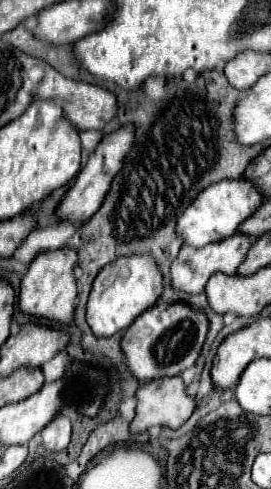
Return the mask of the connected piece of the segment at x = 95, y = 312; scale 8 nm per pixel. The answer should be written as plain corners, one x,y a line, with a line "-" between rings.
148,254
142,256
122,256
100,270
94,280
90,300
88,300
88,324
96,336
112,336
126,330
136,316
146,308
154,306
162,294
162,270
156,260

